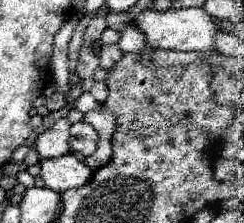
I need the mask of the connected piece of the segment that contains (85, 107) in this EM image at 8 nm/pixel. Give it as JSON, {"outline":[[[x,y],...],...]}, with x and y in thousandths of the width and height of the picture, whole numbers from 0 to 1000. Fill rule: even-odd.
{"outline":[[[340,413],[332,422],[332,439],[316,448],[316,475],[307,475],[332,511],[357,511],[357,502],[373,502],[373,493],[414,493],[414,466],[365,422],[365,413]]]}

